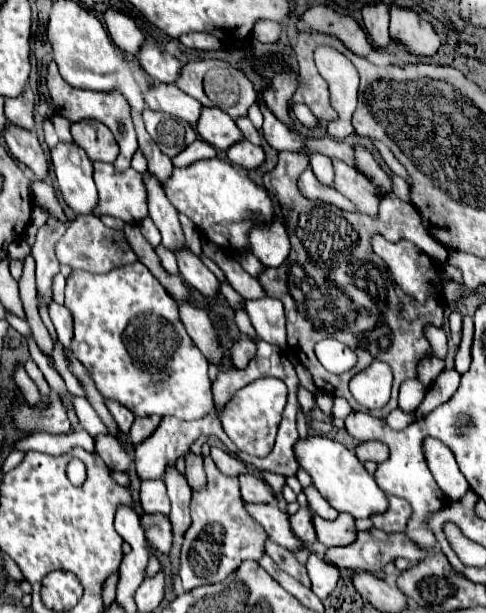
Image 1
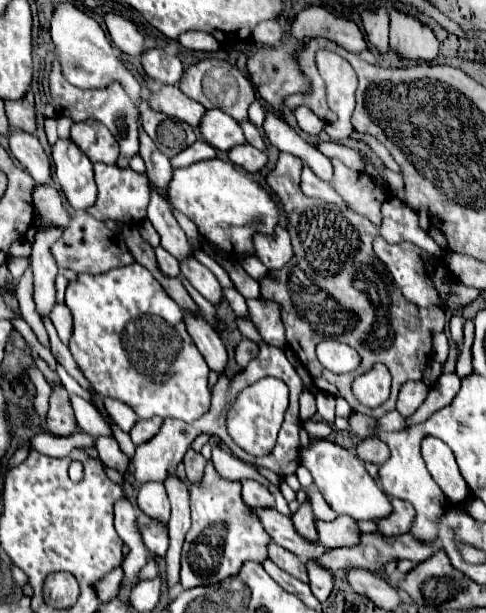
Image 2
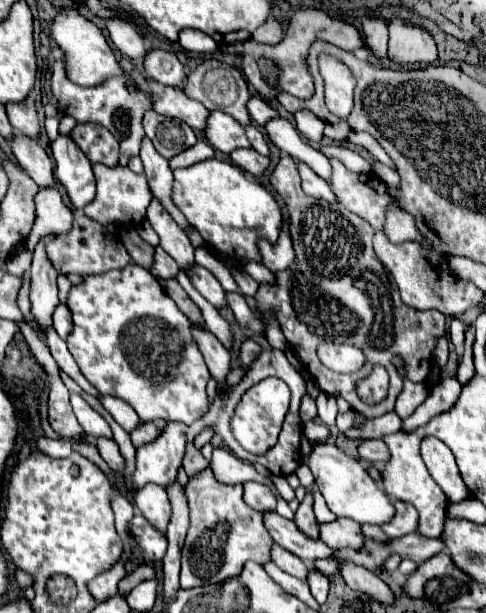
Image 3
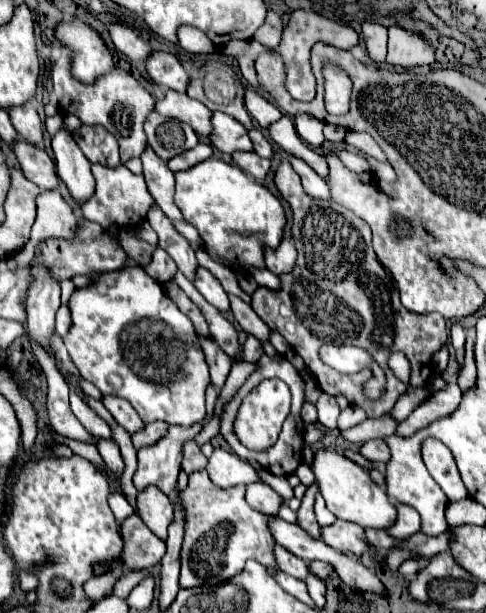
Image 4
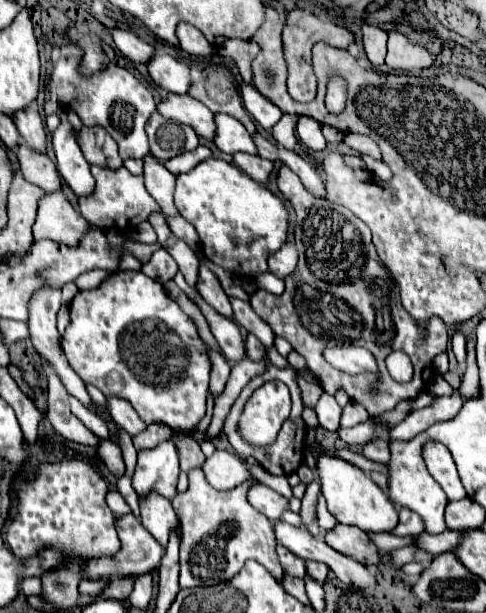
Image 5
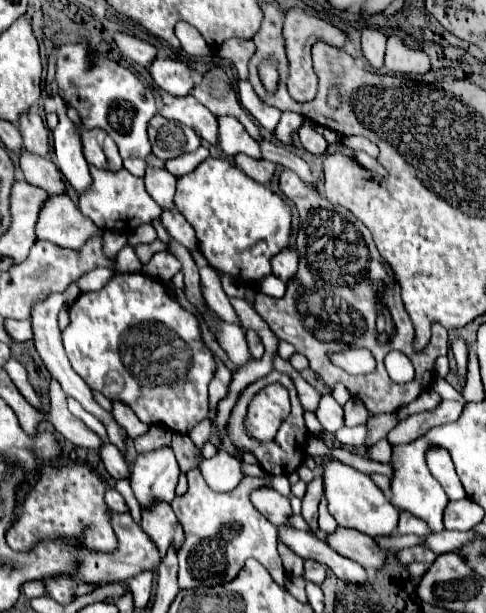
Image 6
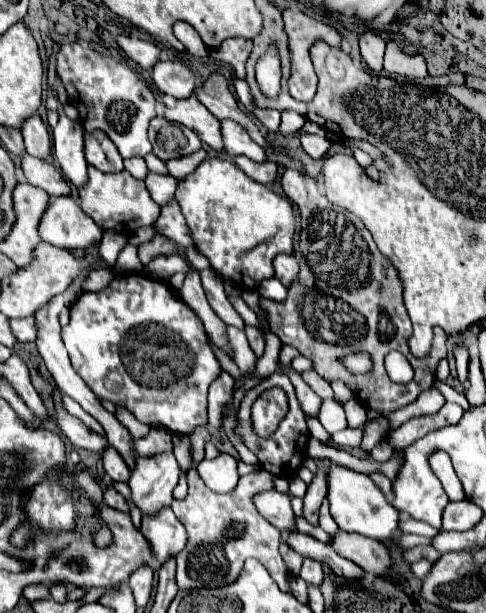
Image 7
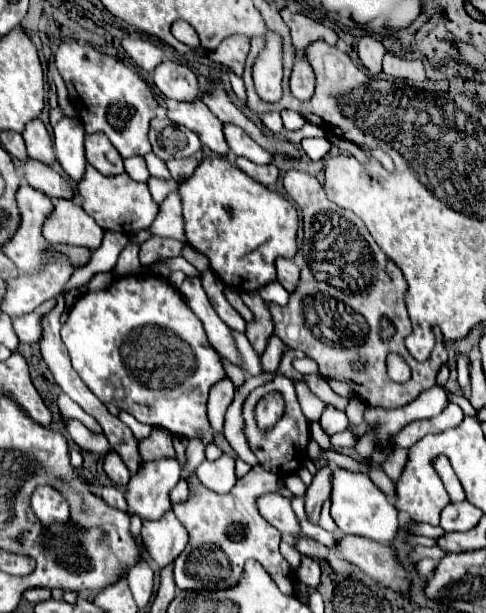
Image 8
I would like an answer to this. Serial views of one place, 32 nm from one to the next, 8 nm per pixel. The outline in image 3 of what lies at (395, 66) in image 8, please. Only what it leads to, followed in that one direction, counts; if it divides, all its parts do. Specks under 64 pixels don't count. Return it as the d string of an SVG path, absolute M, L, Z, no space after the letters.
M394 18L390 24L388 58L402 66L432 64L438 58L436 42L426 30Z

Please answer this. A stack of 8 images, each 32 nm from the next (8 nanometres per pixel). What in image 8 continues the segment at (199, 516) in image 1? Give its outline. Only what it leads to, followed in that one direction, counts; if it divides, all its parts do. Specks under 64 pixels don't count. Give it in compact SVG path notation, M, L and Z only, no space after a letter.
M254 466L228 494L216 494L204 488L196 474L190 478L190 498L184 504L174 504L172 512L188 530L190 542L184 552L174 562L174 582L180 590L226 590L236 586L244 570L246 560L256 560L262 568L274 578L278 588L284 594L294 594L292 582L296 576L284 556L278 550L280 532L268 524L258 512L256 498L268 492L280 492L286 498L292 498L292 492L278 486L278 476L266 472L262 466Z

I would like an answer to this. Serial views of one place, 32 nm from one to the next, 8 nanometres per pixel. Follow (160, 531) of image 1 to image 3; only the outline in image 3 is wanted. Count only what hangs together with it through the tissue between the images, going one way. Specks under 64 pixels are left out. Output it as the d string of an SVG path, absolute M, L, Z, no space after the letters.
M134 514L132 522L128 524L132 538L136 538L136 546L140 546L140 558L144 558L144 564L156 564L158 560L162 560L162 556L166 554L166 538L154 530L142 514Z

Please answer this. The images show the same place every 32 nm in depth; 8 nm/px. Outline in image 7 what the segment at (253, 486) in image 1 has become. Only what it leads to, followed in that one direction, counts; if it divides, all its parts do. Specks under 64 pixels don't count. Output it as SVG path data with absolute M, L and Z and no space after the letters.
M276 490L262 492L254 498L258 512L280 532L294 532L296 530L296 516L290 508L290 498Z

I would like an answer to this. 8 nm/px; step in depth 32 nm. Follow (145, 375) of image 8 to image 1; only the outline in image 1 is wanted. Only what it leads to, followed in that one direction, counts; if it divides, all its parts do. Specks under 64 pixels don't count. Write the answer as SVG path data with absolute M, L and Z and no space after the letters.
M134 262L110 270L108 274L90 274L74 270L66 282L66 306L74 316L74 338L70 344L76 360L88 368L88 376L104 398L118 400L136 416L176 416L180 420L198 420L214 410L208 362L202 352L188 338L176 302L150 274L150 270Z

